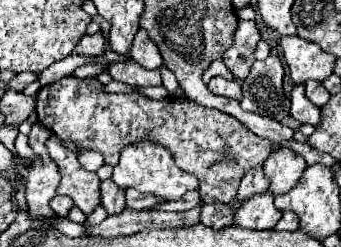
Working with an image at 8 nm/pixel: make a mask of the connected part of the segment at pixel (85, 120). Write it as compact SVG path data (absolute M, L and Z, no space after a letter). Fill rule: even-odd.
M69 75L43 87L37 95L35 111L43 127L61 139L73 141L79 149L99 151L111 167L119 163L119 153L129 143L145 139L163 145L171 151L179 169L199 179L203 203L229 203L235 199L245 173L263 165L273 151L267 139L257 137L239 119L223 111L197 105L185 97L153 101L141 93L109 93L97 77L79 79Z

